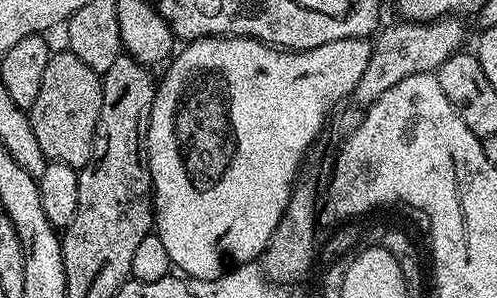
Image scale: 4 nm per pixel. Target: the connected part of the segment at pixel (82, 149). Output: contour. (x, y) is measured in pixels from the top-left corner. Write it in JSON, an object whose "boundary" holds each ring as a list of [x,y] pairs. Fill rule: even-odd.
{"boundary":[[[69,50],[51,51],[44,79],[40,82],[40,94],[28,109],[32,134],[40,142],[47,161],[72,166],[81,170],[90,163],[94,149],[94,135],[102,105],[102,77],[93,72],[76,54]]]}

